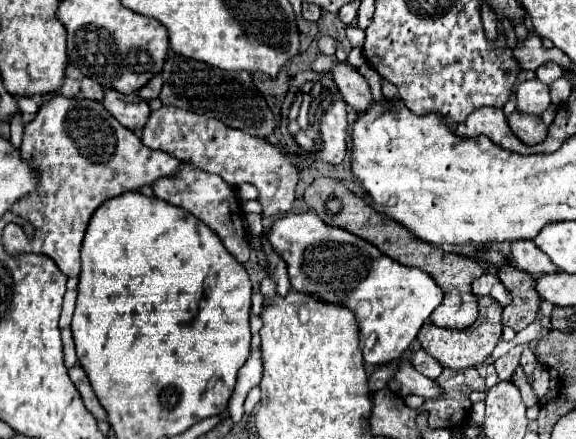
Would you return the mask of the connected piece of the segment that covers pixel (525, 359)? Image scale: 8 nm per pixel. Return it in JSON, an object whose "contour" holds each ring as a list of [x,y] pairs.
{"contour":[[[525,349],[525,353],[521,355],[521,367],[525,369],[525,373],[527,373],[527,377],[531,377],[533,375],[533,369],[535,369],[535,365],[537,365],[537,359],[535,359],[535,355],[533,355],[533,349]]]}

